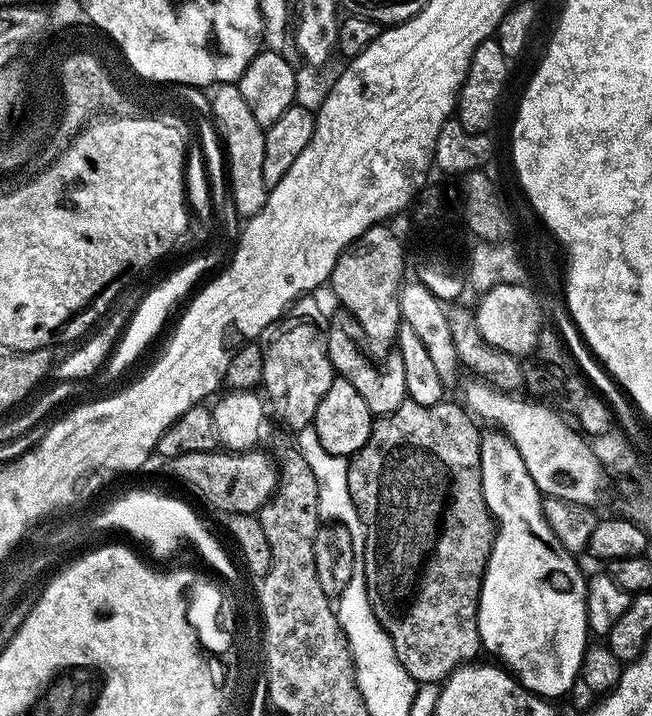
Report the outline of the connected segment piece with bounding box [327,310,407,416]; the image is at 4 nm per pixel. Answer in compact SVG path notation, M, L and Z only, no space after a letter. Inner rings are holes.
M339 310L329 319L327 338L327 354L331 360L333 371L352 386L365 399L374 416L388 415L404 403L407 392L405 390L405 371L399 349L387 349L380 358L373 361L366 355L367 343L357 329L359 324L348 312Z

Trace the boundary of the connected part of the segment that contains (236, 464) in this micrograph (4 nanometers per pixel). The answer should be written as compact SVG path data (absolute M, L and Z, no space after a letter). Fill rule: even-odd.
M261 450L251 452L215 452L176 456L160 456L162 471L174 476L186 485L198 490L199 496L212 508L223 514L250 515L259 513L260 508L272 497L277 484L277 467L268 461L268 456Z

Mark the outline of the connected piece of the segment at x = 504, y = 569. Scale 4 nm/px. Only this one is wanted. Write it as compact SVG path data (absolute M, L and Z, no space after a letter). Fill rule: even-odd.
M510 442L505 443L504 453L499 456L498 453L488 453L488 450L481 451L480 463L482 464L482 490L486 498L486 506L492 512L492 519L496 521L496 536L494 546L491 550L491 556L487 562L487 569L484 571L483 585L480 587L479 598L479 636L481 647L502 660L500 661L513 676L519 681L524 688L530 690L536 696L542 696L547 700L555 700L564 695L579 679L582 658L588 647L590 633L588 631L588 615L586 614L586 594L587 577L582 574L575 558L575 555L568 552L561 544L561 540L551 530L544 517L544 506L542 503L542 493L534 486L534 478L530 478L530 474L522 470L519 456L516 455L516 447Z

